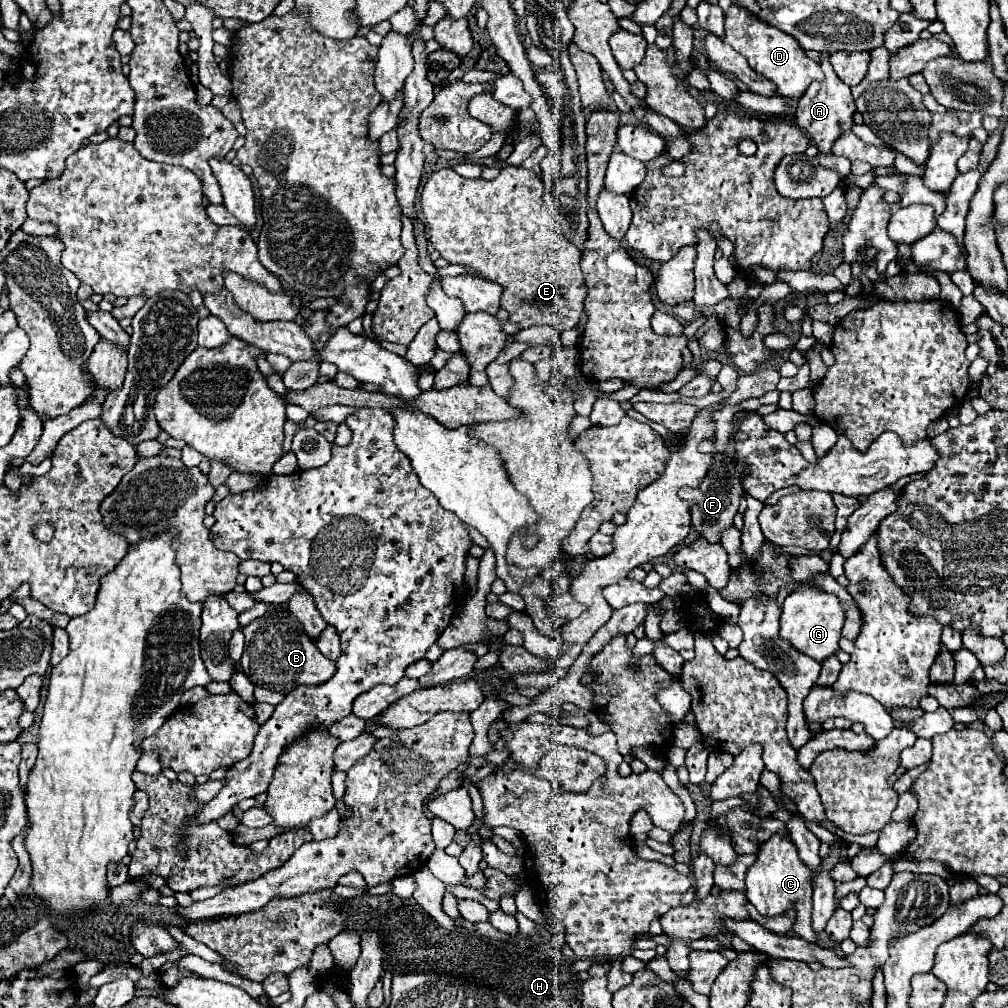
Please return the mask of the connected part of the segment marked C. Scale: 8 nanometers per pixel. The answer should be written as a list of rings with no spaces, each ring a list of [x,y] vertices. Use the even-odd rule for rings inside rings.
[[[773,835],[767,841],[759,845],[757,861],[747,869],[747,899],[755,905],[755,909],[765,917],[775,917],[785,913],[787,909],[797,909],[797,921],[795,921],[795,933],[803,937],[805,941],[815,943],[819,935],[811,929],[811,905],[809,897],[813,893],[811,887],[811,873],[805,869],[805,863],[797,857],[797,847],[793,841],[789,841],[787,835]]]

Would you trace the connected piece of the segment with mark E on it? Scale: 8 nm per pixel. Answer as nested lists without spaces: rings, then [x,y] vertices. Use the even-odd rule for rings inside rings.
[[[507,165],[493,181],[483,181],[465,179],[453,169],[441,169],[425,183],[421,191],[421,209],[429,225],[429,239],[443,259],[453,265],[469,265],[503,287],[501,307],[509,311],[509,321],[519,323],[523,329],[531,325],[549,325],[564,331],[578,325],[587,297],[581,273],[581,251],[563,237],[561,227],[543,201],[543,181],[539,175],[523,167]]]

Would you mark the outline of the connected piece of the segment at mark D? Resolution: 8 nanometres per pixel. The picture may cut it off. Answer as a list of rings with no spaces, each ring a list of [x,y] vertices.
[[[731,5],[725,11],[725,33],[723,33],[721,41],[731,45],[737,53],[745,55],[749,65],[757,73],[761,73],[763,77],[773,81],[777,85],[777,93],[783,97],[797,99],[807,91],[807,87],[813,81],[821,81],[821,77],[823,77],[821,65],[807,57],[807,53],[801,49],[797,39],[783,33],[781,29],[771,27],[765,21],[759,21],[755,15],[751,15],[747,9],[743,9],[739,5]]]

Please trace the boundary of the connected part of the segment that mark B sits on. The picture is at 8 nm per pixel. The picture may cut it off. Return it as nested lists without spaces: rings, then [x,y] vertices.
[[[271,609],[263,617],[251,621],[241,629],[245,635],[245,651],[241,657],[241,671],[259,687],[289,693],[297,685],[321,685],[335,673],[335,663],[329,661],[303,631],[303,625],[289,613],[289,609]]]

